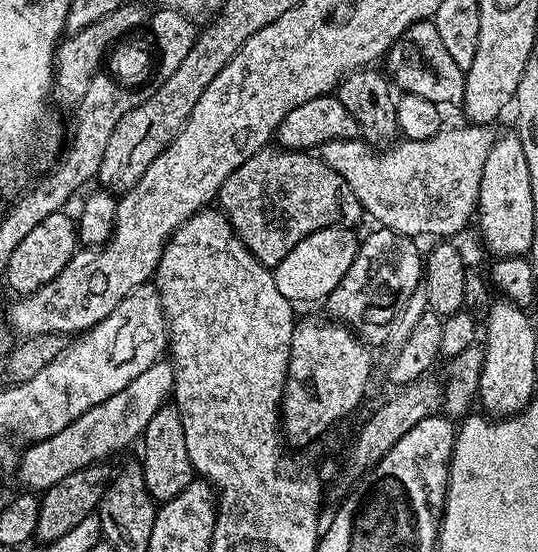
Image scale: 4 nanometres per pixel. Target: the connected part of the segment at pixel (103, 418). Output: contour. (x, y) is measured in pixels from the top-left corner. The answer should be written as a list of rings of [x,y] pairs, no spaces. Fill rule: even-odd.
[[[158,361],[152,363],[131,385],[119,389],[107,401],[87,409],[83,417],[71,421],[67,429],[55,433],[46,439],[38,439],[33,447],[22,459],[19,459],[19,471],[21,467],[21,479],[26,483],[28,490],[33,493],[43,493],[51,485],[63,481],[71,473],[75,473],[84,467],[90,467],[92,463],[108,460],[108,455],[129,447],[133,442],[140,440],[147,429],[147,421],[159,413],[162,405],[170,402],[175,382],[175,368],[172,362]]]

